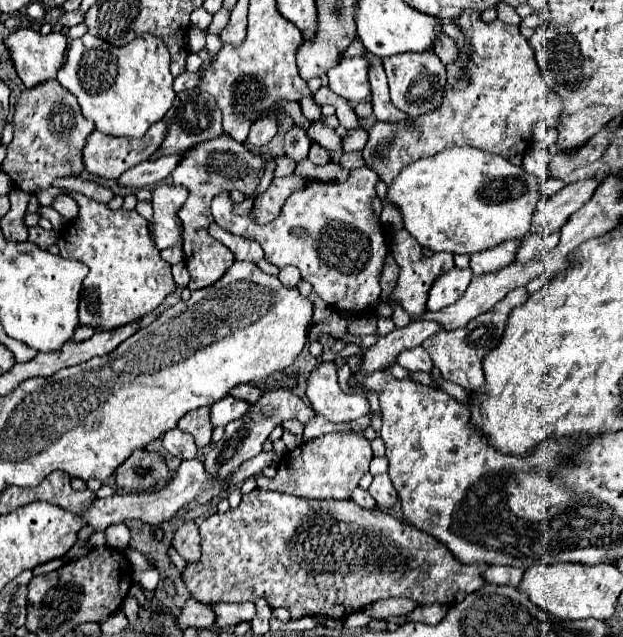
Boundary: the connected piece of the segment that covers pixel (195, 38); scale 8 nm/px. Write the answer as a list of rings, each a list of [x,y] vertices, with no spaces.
[[[189,29],[187,31],[187,47],[191,53],[197,53],[199,49],[205,47],[205,33],[199,29]]]

